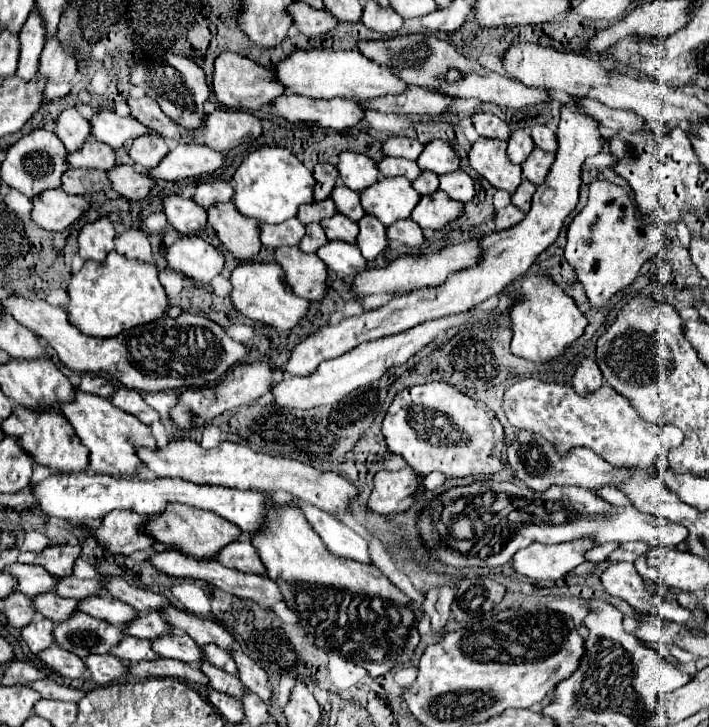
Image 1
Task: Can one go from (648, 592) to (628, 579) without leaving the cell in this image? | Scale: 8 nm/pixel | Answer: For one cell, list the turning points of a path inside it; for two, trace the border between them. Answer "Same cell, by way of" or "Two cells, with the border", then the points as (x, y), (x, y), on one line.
Same cell, by way of (635, 582)

